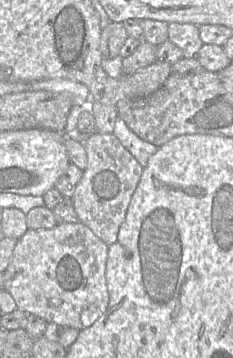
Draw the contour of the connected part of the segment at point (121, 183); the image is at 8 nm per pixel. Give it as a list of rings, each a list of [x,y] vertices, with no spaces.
[[[94,133],[87,137],[83,144],[87,155],[87,167],[71,199],[79,222],[110,246],[117,240],[120,225],[125,219],[143,168],[113,133]]]

